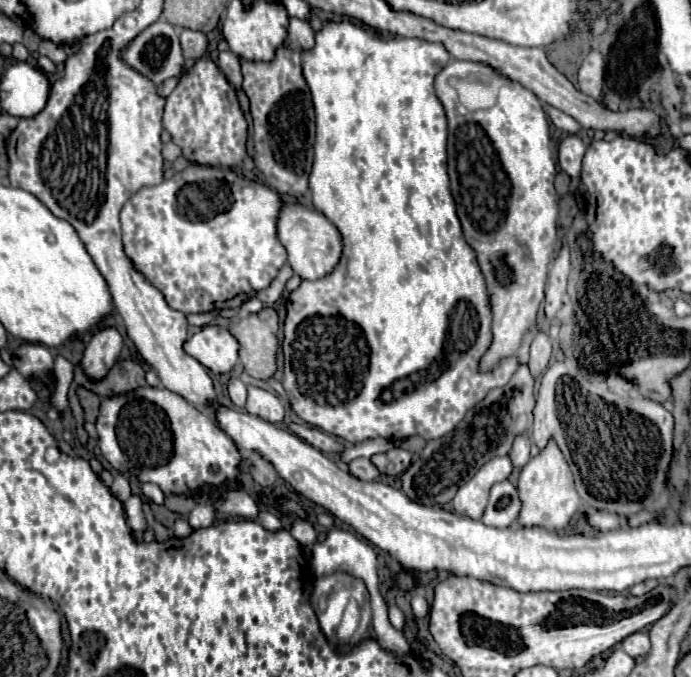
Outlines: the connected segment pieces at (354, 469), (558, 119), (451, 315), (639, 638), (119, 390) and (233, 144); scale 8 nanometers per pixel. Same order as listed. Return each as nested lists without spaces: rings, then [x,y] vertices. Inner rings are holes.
[[[365,457],[353,459],[353,461],[349,463],[349,473],[351,473],[353,477],[361,479],[361,481],[373,481],[373,479],[379,477],[377,467],[375,467],[369,459],[365,459]]]
[[[545,105],[545,113],[551,117],[553,125],[555,125],[555,127],[559,127],[561,131],[567,131],[567,133],[571,133],[571,135],[579,133],[581,125],[579,125],[571,115],[567,115],[567,113],[563,113],[563,111],[559,111],[559,109],[555,109],[555,107],[551,107],[551,105]]]
[[[325,21],[323,29],[315,33],[313,49],[301,51],[303,59],[303,77],[313,95],[317,139],[313,146],[313,171],[309,175],[309,189],[313,193],[313,205],[321,211],[341,233],[343,237],[343,257],[339,265],[323,279],[303,281],[297,291],[289,295],[287,319],[285,319],[285,377],[283,387],[289,395],[291,409],[311,427],[317,427],[329,435],[347,439],[349,443],[359,443],[365,439],[385,437],[385,439],[407,439],[421,435],[423,439],[439,439],[445,433],[453,431],[455,425],[465,417],[465,413],[477,405],[489,389],[505,385],[511,375],[517,371],[519,361],[515,355],[505,357],[497,363],[495,369],[483,373],[479,369],[481,357],[487,353],[493,333],[493,313],[489,305],[489,291],[485,289],[485,277],[481,277],[481,267],[477,265],[477,253],[463,239],[461,221],[453,205],[449,175],[447,175],[447,119],[441,101],[435,95],[433,81],[437,73],[451,61],[451,55],[441,43],[431,43],[425,39],[405,39],[405,37],[383,37],[375,29],[363,29],[351,21]],[[321,317],[321,323],[303,323],[309,319]],[[435,363],[443,363],[441,375],[435,375]]]
[[[633,633],[629,635],[623,643],[621,643],[623,651],[627,655],[631,655],[633,659],[637,657],[645,657],[651,653],[651,641],[649,641],[649,635],[647,633]]]
[[[119,361],[101,383],[89,383],[89,389],[95,391],[101,399],[107,399],[131,393],[133,389],[145,385],[145,371],[141,369],[141,365],[133,361]]]
[[[209,59],[197,61],[167,97],[163,125],[183,149],[183,155],[193,163],[211,167],[239,167],[243,163],[247,121],[241,113],[235,89]]]

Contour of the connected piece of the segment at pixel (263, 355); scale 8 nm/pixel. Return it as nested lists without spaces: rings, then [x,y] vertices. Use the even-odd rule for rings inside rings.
[[[273,309],[251,313],[231,327],[231,333],[241,343],[239,357],[243,367],[255,379],[269,381],[277,371],[277,329],[279,319]]]

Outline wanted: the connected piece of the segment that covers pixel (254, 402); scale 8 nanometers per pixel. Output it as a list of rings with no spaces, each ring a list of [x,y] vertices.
[[[249,387],[249,397],[247,397],[247,407],[245,407],[251,415],[257,415],[269,423],[281,423],[285,409],[283,403],[279,401],[277,395],[257,389],[257,387]]]

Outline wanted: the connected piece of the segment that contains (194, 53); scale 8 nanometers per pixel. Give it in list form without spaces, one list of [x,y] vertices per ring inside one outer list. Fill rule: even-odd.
[[[183,29],[181,31],[181,49],[185,59],[189,57],[203,57],[207,49],[207,37],[201,31]]]

